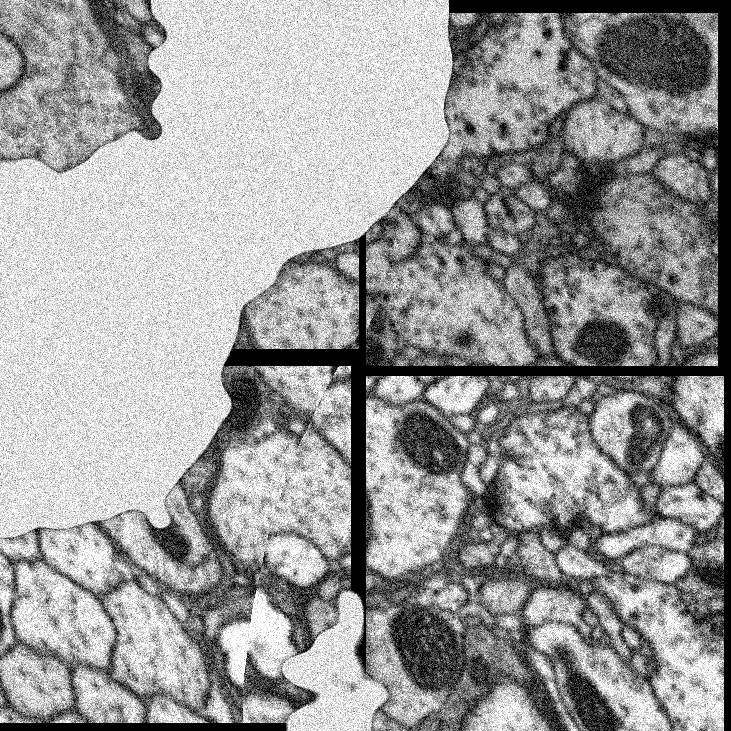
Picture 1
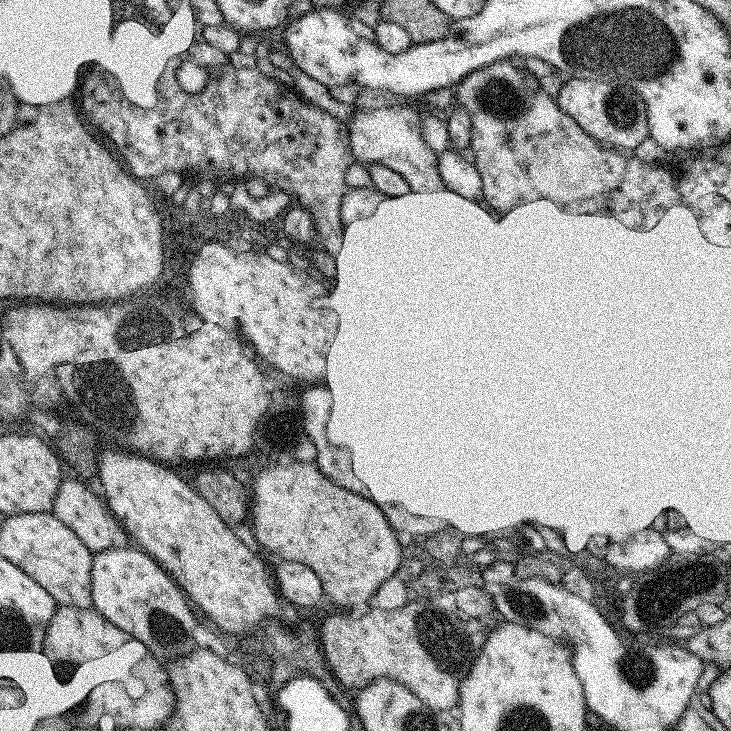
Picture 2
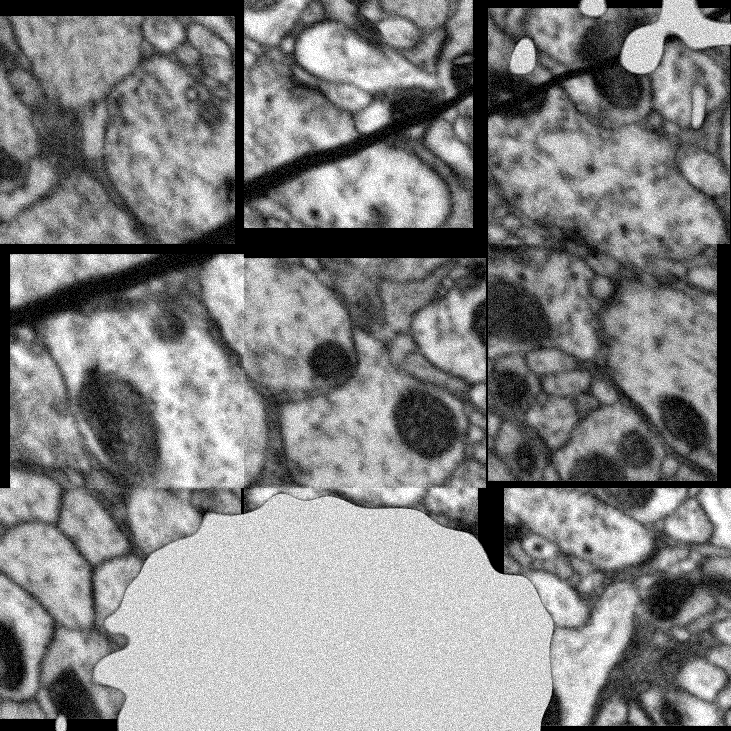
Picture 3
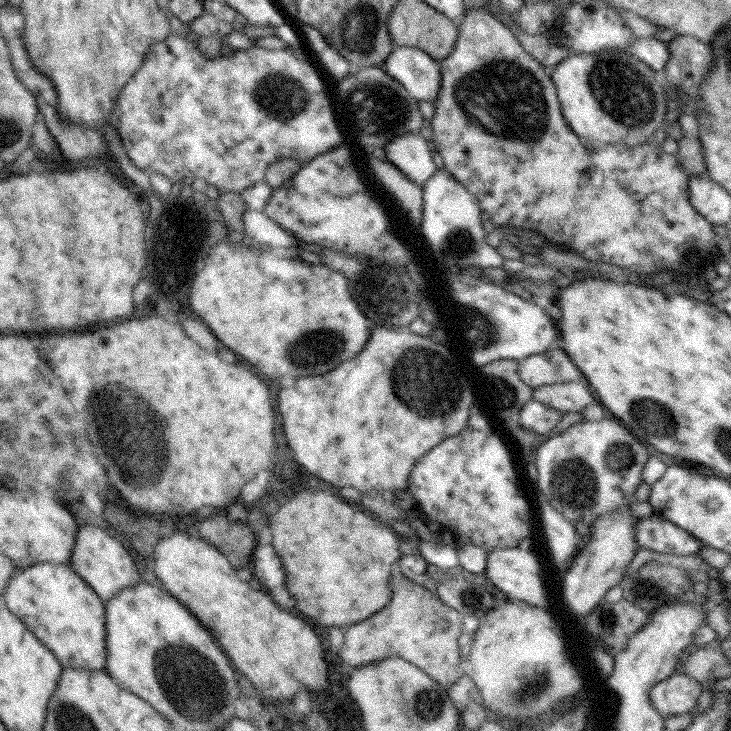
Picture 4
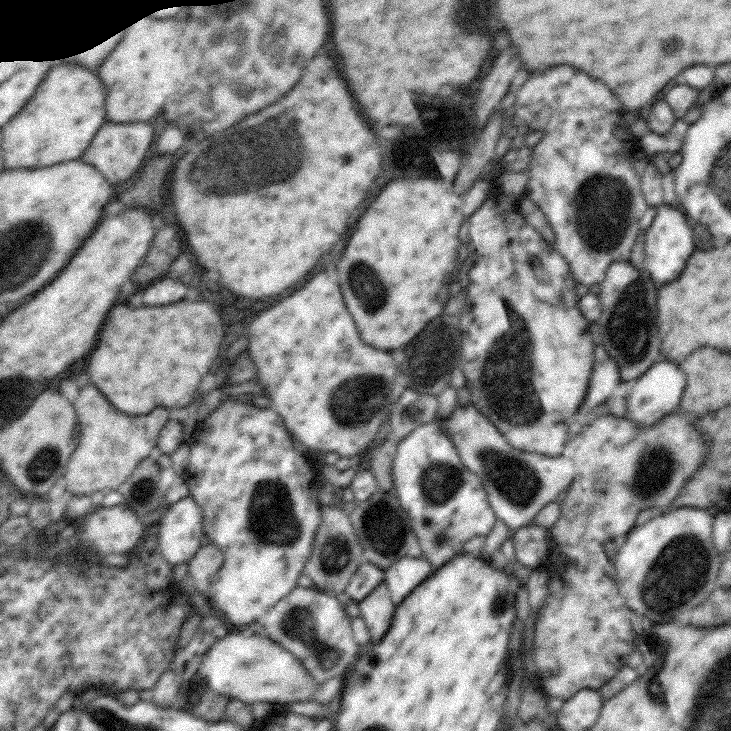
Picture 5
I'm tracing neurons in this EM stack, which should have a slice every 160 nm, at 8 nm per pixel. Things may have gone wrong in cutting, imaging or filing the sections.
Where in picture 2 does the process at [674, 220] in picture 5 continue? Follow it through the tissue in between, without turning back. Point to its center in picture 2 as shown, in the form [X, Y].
[599, 22]

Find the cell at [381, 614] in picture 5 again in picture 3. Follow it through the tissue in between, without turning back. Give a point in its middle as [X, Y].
[571, 385]

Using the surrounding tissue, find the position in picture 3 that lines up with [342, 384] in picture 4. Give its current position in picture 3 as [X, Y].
[332, 403]

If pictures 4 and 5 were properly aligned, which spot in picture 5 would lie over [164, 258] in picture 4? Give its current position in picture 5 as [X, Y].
[432, 125]

